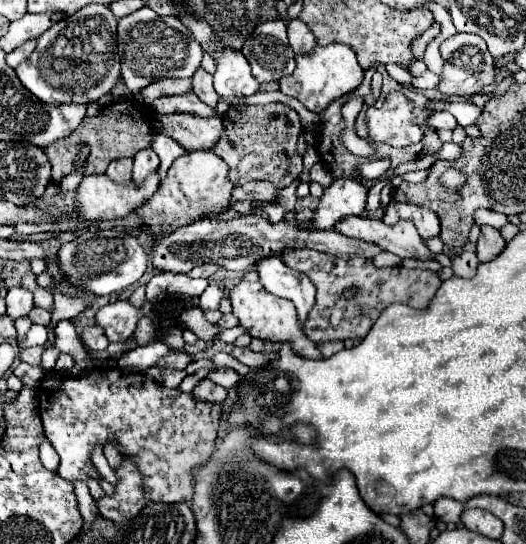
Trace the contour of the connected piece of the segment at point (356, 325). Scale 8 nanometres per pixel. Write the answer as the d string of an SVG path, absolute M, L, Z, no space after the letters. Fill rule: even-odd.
M285 249L281 255L285 265L309 275L317 287L317 301L307 317L305 335L311 341L333 341L333 339L363 339L381 311L391 303L405 303L415 309L425 309L435 297L441 279L435 271L407 269L407 267L375 267L369 259L337 259L313 249ZM347 287L357 287L353 299L343 299L341 293Z

